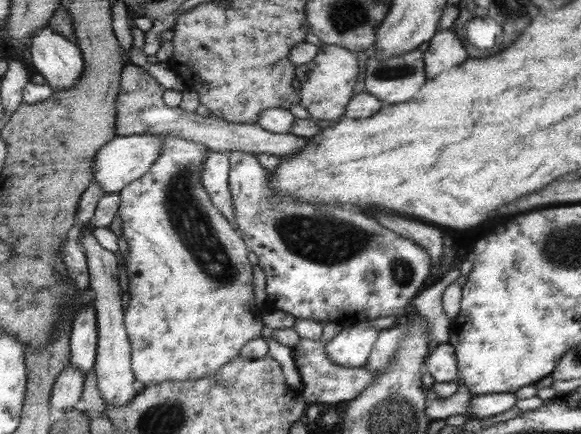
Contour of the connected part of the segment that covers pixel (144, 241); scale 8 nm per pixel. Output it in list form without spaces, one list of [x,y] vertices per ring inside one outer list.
[[[170,135],[157,136],[164,139],[159,158],[155,160],[155,163],[151,164],[147,173],[144,173],[139,179],[131,184],[127,184],[125,188],[118,191],[120,202],[118,212],[116,213],[122,221],[122,235],[125,241],[127,241],[129,255],[129,259],[126,260],[128,291],[123,304],[123,319],[131,348],[131,373],[133,373],[135,383],[141,388],[167,381],[185,382],[213,376],[213,373],[217,372],[221,366],[239,356],[241,347],[247,341],[257,339],[257,337],[262,335],[262,333],[259,333],[261,331],[261,321],[253,319],[257,307],[253,303],[253,271],[251,271],[251,265],[247,261],[248,247],[246,242],[239,239],[240,235],[237,235],[237,232],[233,233],[233,228],[219,214],[217,207],[210,200],[209,194],[203,189],[200,181],[202,161],[205,161],[205,155],[207,155],[205,146],[199,145],[194,141],[171,137]]]

